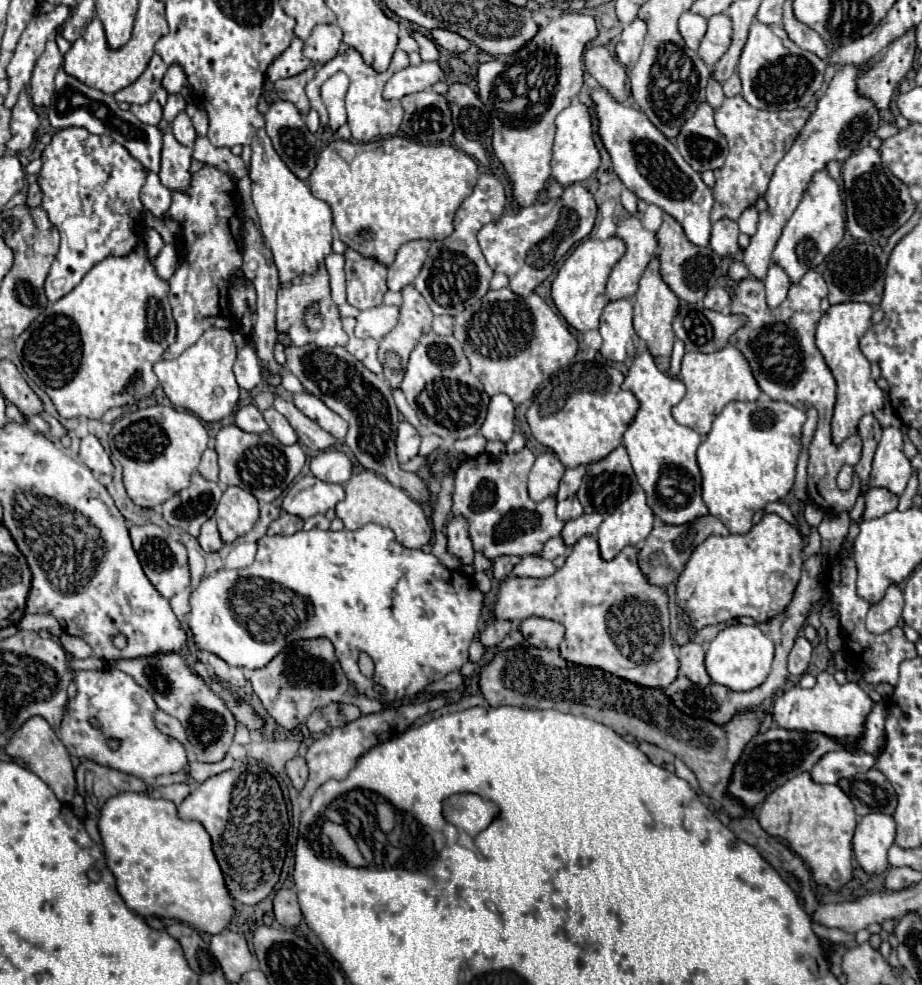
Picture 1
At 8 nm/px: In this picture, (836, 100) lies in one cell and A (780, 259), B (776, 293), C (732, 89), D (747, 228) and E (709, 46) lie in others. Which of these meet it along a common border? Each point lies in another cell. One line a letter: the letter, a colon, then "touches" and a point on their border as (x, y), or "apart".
A: touches (791, 214)
B: touches (767, 272)
C: apart
D: touches (756, 225)
E: apart

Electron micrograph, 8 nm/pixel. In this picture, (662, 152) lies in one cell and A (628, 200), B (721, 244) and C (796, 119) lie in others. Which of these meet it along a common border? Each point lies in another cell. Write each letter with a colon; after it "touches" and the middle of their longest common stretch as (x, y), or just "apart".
A: touches (632, 191)
B: touches (709, 233)
C: touches (712, 206)

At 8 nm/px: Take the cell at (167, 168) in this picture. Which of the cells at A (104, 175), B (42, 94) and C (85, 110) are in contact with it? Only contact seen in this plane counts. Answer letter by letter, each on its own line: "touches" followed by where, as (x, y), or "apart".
A: apart
B: apart
C: touches (160, 153)

